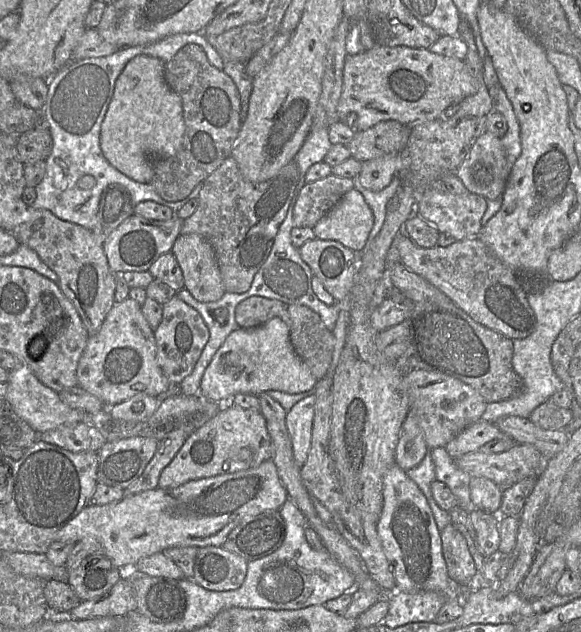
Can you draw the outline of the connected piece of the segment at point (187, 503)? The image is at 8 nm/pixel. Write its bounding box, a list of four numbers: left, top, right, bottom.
[55,459,287,569]

